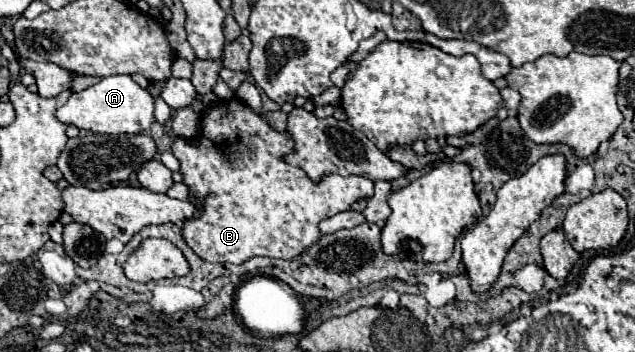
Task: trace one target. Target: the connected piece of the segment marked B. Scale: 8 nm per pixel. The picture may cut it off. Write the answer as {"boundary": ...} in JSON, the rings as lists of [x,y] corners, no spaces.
{"boundary":[[[215,101],[201,115],[203,133],[197,137],[197,147],[187,145],[185,139],[173,143],[173,155],[181,161],[183,183],[191,187],[195,195],[195,205],[203,207],[199,219],[187,221],[183,225],[183,239],[187,245],[205,261],[217,263],[243,263],[255,255],[291,259],[303,253],[319,239],[317,223],[321,219],[333,217],[341,211],[347,211],[359,199],[373,197],[373,181],[359,175],[327,175],[321,183],[313,183],[303,169],[283,163],[279,157],[291,151],[291,139],[287,133],[273,131],[267,121],[253,113],[243,101]]]}

